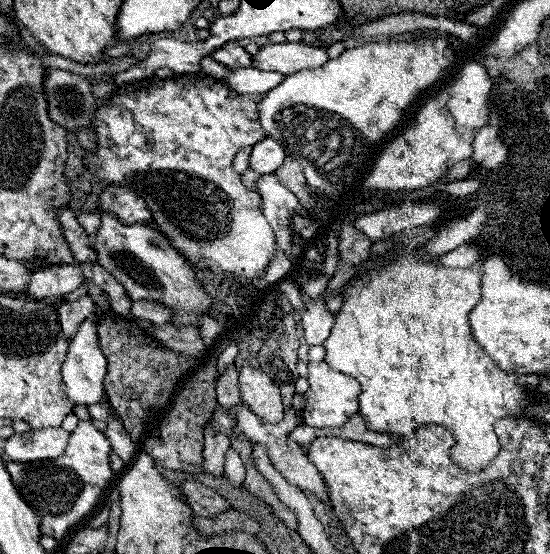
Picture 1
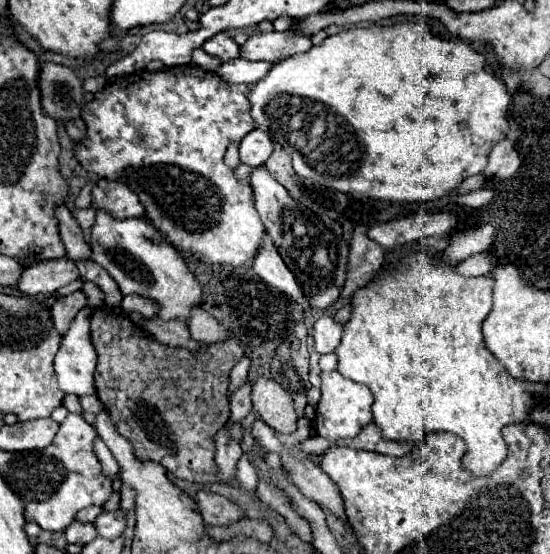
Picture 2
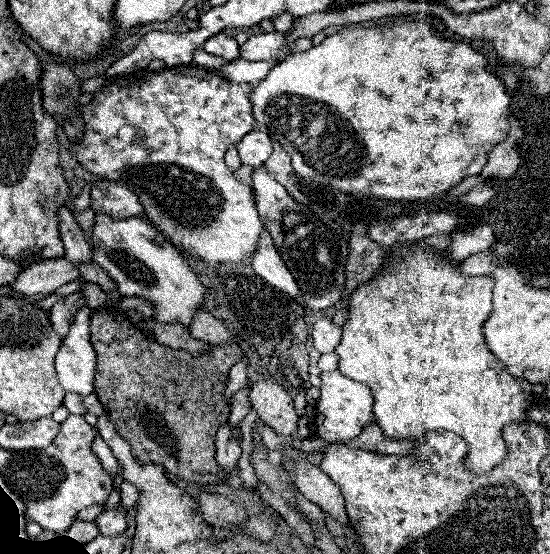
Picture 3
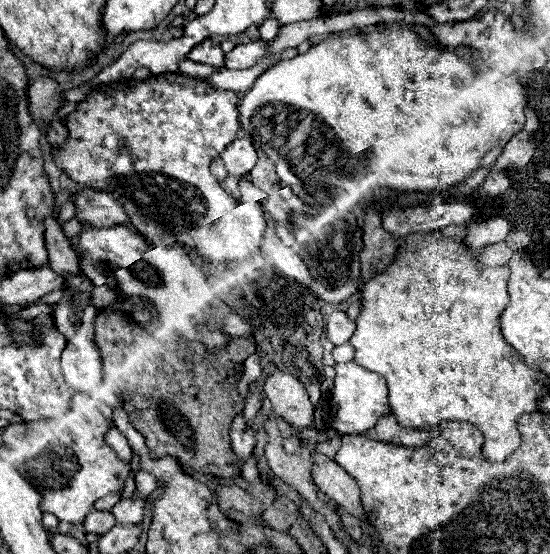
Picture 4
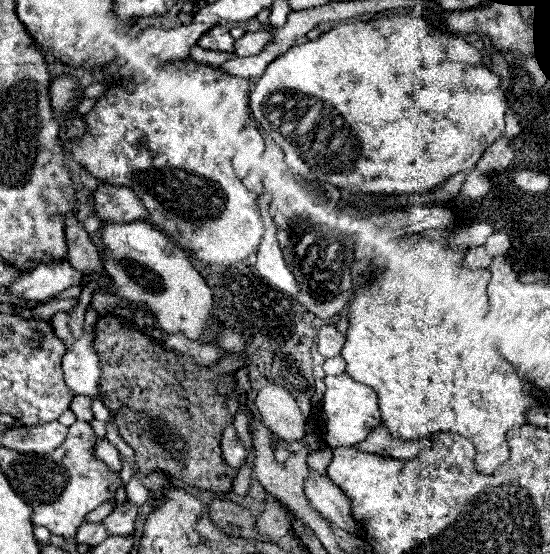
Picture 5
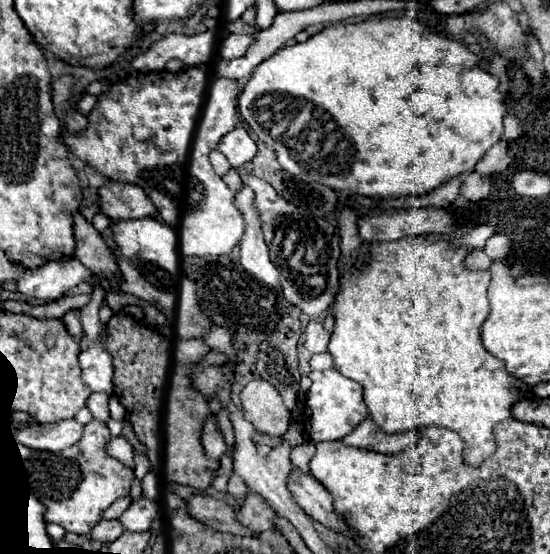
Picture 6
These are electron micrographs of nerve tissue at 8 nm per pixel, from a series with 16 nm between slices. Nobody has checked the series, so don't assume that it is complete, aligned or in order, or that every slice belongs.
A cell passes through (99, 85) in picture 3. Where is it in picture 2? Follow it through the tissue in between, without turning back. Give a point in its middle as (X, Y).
(95, 85)

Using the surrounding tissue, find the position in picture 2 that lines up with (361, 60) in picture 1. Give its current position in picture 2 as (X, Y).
(343, 46)

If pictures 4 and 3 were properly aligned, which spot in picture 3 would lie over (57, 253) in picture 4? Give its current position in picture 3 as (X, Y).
(72, 244)

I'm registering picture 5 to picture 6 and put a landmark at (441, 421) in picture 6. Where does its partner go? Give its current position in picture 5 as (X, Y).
(454, 426)

